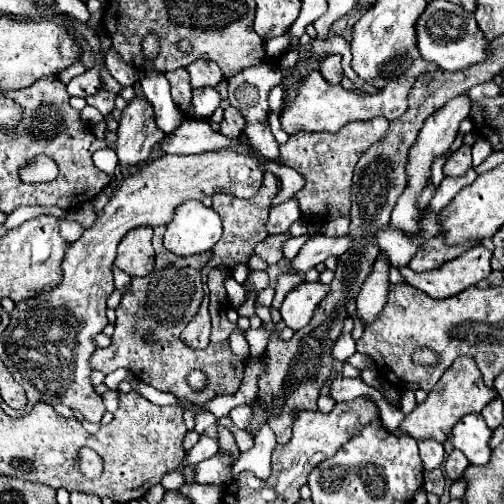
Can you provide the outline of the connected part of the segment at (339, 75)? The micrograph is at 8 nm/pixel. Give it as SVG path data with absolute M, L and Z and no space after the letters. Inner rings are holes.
M326 56L320 64L320 72L330 84L340 84L344 78L344 70L340 62L342 62L342 56Z

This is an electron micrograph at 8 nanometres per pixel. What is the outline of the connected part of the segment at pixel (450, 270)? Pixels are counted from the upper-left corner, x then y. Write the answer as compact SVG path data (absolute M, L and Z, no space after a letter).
M482 244L466 250L462 256L442 264L430 272L412 272L410 268L400 268L406 282L420 292L428 294L430 298L450 298L458 292L476 286L480 280L488 278L492 272L490 268L492 252L486 250Z

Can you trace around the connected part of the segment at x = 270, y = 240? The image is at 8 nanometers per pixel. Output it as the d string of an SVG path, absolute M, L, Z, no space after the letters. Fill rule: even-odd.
M290 234L266 236L266 238L254 248L254 252L256 252L264 262L268 262L268 264L272 266L272 264L276 264L276 262L282 258L282 250L280 250L280 246L282 246L282 242L284 242L288 236L290 236Z

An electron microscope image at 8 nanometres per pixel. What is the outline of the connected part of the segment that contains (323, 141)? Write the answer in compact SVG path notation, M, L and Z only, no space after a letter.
M372 118L368 122L348 124L342 130L328 134L328 132L296 132L288 138L286 144L280 144L280 164L294 168L298 174L304 176L306 184L296 194L300 204L302 218L312 222L326 222L328 218L334 220L338 216L348 214L350 204L350 188L352 188L352 172L358 158L378 140L382 140L384 132L388 130L390 122L384 118Z

